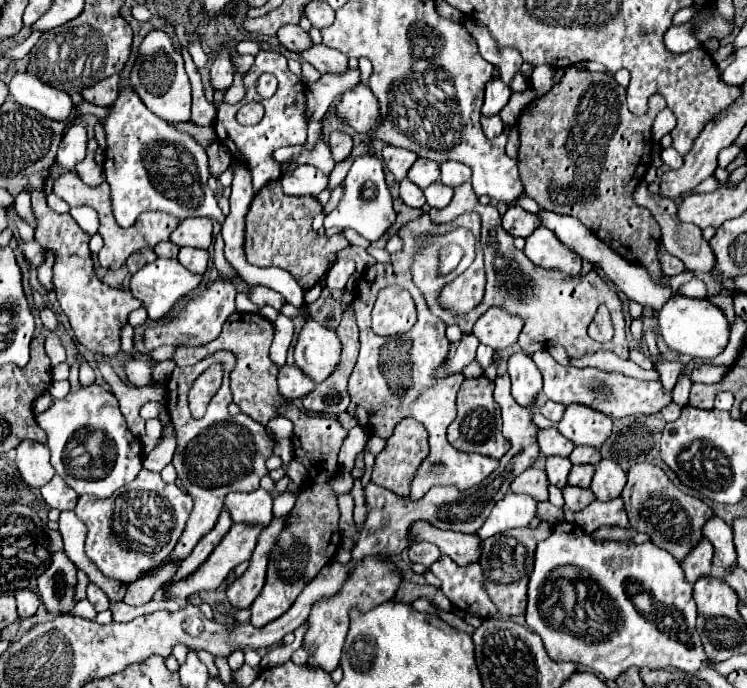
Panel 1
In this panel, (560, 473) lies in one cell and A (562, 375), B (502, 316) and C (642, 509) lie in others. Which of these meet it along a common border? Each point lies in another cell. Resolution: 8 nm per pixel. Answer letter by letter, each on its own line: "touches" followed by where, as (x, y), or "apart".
A: apart
B: apart
C: apart

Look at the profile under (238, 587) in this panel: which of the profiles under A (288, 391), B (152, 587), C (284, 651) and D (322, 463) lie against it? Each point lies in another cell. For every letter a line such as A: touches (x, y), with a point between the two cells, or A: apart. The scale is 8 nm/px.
A: apart
B: apart
C: apart
D: touches (267, 563)

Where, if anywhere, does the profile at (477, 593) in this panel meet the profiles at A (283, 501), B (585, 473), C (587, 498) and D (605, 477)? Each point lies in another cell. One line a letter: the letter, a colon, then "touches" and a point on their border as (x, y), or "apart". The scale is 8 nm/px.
A: apart
B: apart
C: apart
D: apart

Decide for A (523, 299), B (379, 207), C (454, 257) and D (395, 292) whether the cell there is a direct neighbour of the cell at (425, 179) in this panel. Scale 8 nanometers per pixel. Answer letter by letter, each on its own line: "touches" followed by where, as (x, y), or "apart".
A: touches (431, 183)
B: apart
C: apart
D: apart

